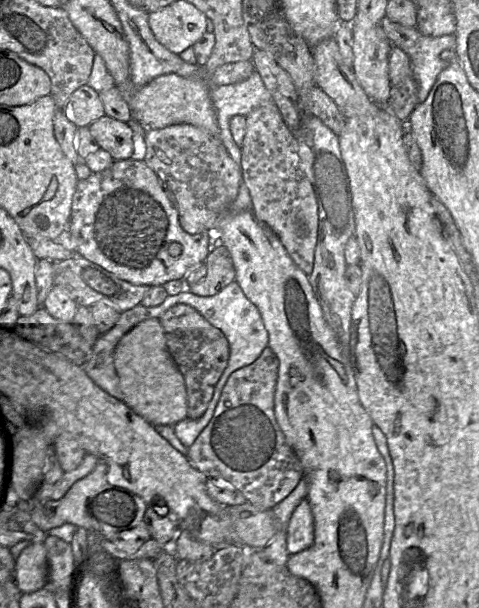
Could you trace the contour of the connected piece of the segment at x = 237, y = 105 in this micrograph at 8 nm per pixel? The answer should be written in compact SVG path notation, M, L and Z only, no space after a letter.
M256 69L243 82L211 86L210 97L217 114L220 140L231 158L239 165L241 163L241 151L231 134L231 118L235 115L247 117L254 109L273 103L274 100Z

